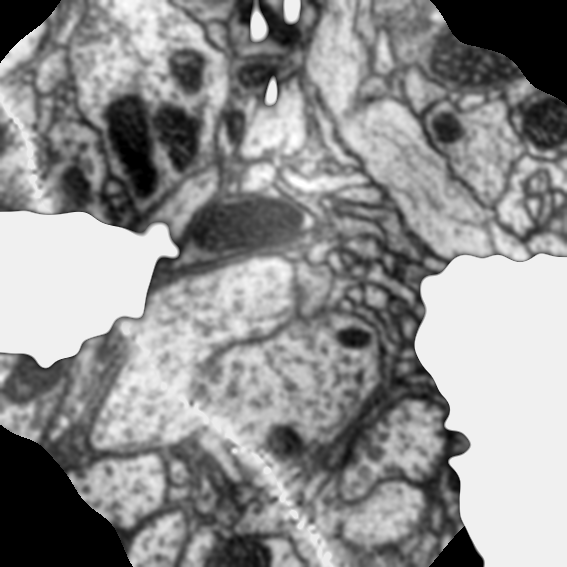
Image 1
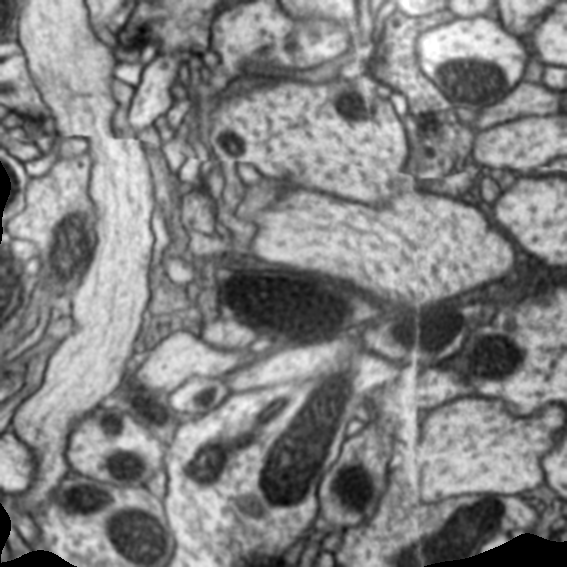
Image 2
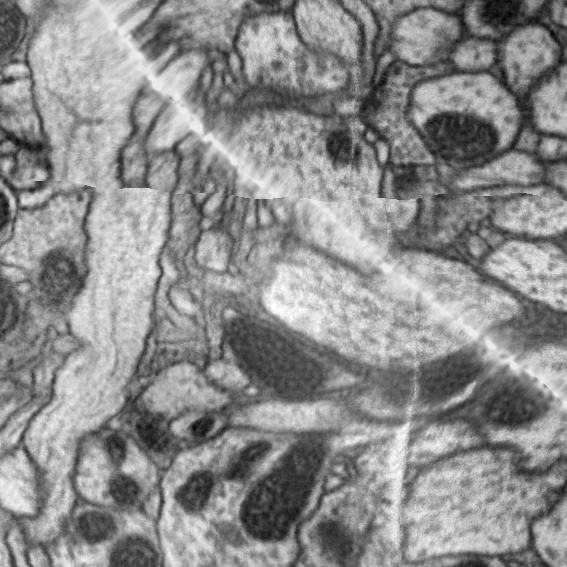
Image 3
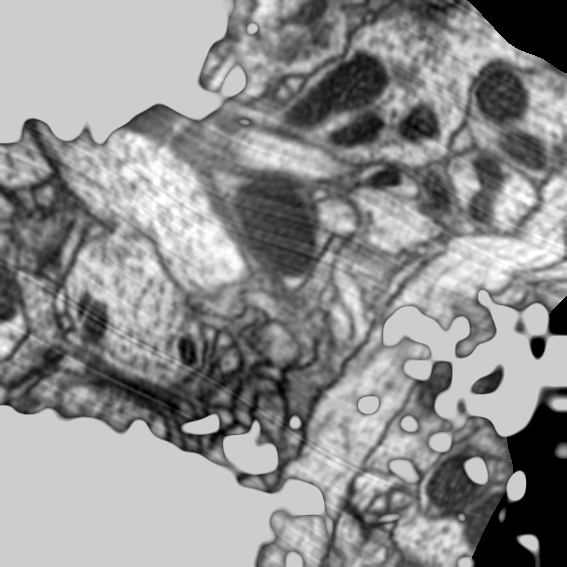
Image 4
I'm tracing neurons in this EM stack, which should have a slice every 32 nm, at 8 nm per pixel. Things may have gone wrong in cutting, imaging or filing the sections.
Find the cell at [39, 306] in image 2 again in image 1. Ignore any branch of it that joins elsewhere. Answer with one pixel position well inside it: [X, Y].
[421, 93]

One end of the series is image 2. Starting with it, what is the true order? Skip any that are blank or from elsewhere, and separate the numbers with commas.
2, 3, 4, 1

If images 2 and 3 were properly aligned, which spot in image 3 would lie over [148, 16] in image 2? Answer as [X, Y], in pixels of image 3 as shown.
[176, 12]

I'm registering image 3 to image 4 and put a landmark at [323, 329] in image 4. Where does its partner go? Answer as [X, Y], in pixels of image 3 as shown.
[189, 288]

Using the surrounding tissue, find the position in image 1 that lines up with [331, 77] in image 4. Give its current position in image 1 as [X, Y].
[117, 149]

